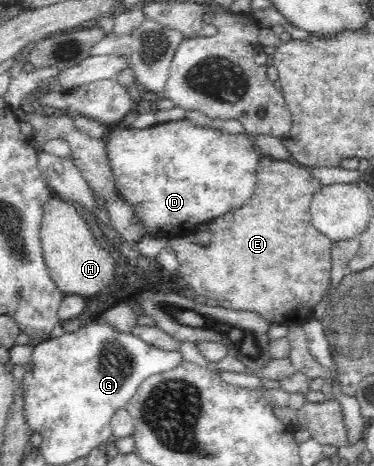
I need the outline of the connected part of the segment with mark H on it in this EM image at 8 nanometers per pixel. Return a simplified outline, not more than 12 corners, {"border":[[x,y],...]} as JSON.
{"border":[[71,201],[43,206],[40,240],[64,294],[114,283],[111,249],[97,246]]}

